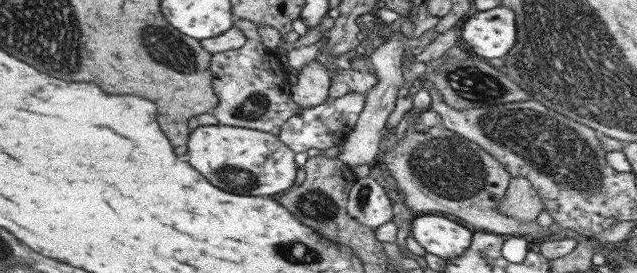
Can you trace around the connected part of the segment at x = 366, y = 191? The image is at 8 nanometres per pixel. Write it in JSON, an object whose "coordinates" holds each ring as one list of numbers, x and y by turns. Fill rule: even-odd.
{"coordinates":[[368,174,358,178,350,189,346,208,358,222,374,229,390,222,394,217,394,205,388,197,388,191,376,178,368,177]]}

